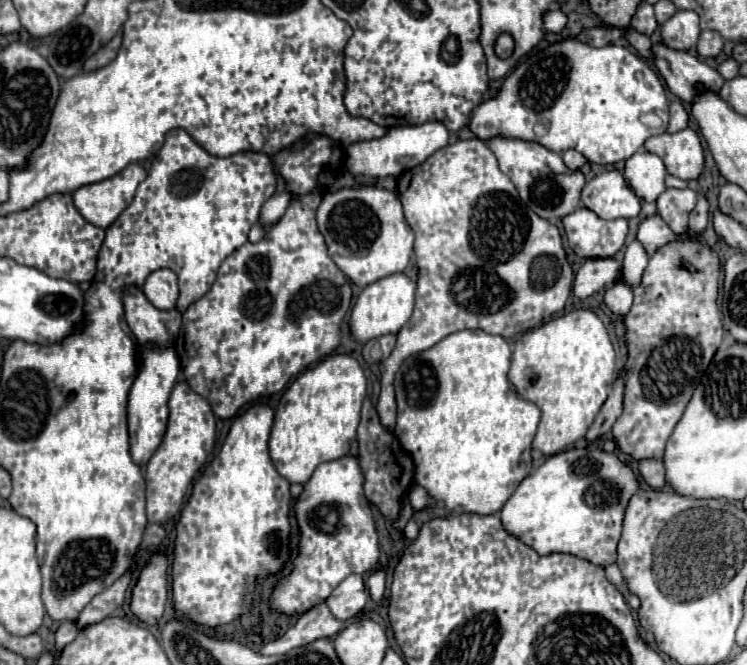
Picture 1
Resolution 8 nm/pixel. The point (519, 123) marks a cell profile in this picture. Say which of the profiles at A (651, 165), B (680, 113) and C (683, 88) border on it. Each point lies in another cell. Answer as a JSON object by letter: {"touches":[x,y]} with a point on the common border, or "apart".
{"A":{"touches":[632,154]},"B":{"touches":[669,115]},"C":{"touches":[665,85]}}

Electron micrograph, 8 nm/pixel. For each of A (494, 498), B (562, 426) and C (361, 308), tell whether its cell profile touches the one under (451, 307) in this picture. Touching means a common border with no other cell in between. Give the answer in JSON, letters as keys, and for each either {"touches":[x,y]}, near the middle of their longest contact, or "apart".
{"A":{"touches":[427,349]},"B":{"touches":[539,325]},"C":{"touches":[413,309]}}

